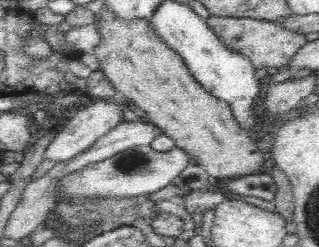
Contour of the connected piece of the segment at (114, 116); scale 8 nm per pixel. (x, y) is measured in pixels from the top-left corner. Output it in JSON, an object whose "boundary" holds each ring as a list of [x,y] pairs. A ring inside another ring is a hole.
{"boundary":[[[94,99],[90,105],[77,111],[74,117],[66,120],[65,126],[60,128],[54,140],[48,145],[45,158],[61,163],[89,149],[100,138],[106,136],[114,128],[126,121],[124,120],[124,111],[128,108],[133,108],[133,106],[126,101],[111,102],[107,99]]]}

